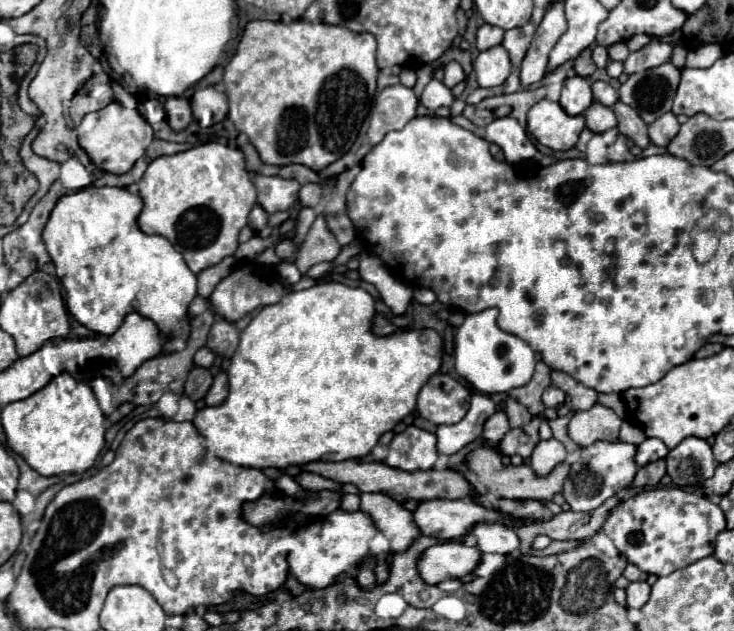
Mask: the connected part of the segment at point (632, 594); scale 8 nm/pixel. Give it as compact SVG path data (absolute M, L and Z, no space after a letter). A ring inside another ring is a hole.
M631 582L627 586L627 608L641 608L651 594L651 586L647 582Z

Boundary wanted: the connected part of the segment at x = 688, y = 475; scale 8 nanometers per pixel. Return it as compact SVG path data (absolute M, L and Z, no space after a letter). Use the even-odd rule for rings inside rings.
M685 438L667 454L667 474L679 488L697 486L713 476L717 460L711 446L701 438Z

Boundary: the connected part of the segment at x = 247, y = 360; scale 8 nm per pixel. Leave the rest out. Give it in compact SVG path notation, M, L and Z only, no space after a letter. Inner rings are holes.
M325 282L315 284L301 292L285 294L277 304L265 306L241 332L239 348L231 358L231 366L227 370L229 376L229 396L219 406L205 406L197 410L193 418L193 426L197 432L205 438L205 446L211 454L221 458L223 462L243 466L243 468L287 468L287 466L303 466L309 462L341 462L341 460L357 460L371 452L371 448L379 442L379 438L393 430L405 416L409 416L415 410L415 400L421 390L421 386L439 370L441 366L441 336L437 334L435 342L435 330L403 330L395 332L391 336L375 336L371 332L371 318L375 314L375 300L369 292L363 288L349 288L339 282Z

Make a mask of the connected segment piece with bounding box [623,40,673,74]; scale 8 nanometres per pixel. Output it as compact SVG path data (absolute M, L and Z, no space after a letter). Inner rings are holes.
M653 40L645 48L627 56L627 60L623 62L623 66L625 66L623 72L635 74L637 70L649 70L649 68L655 68L655 66L661 66L663 62L669 60L671 50L673 50L673 44Z

